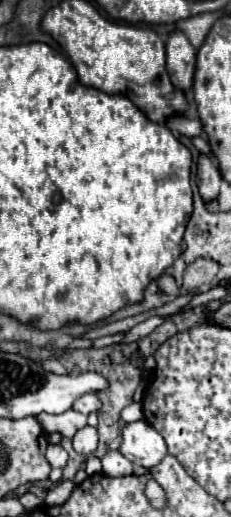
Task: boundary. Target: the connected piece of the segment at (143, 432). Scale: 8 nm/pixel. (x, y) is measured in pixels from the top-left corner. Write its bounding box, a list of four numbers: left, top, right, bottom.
[119,420,167,468]

